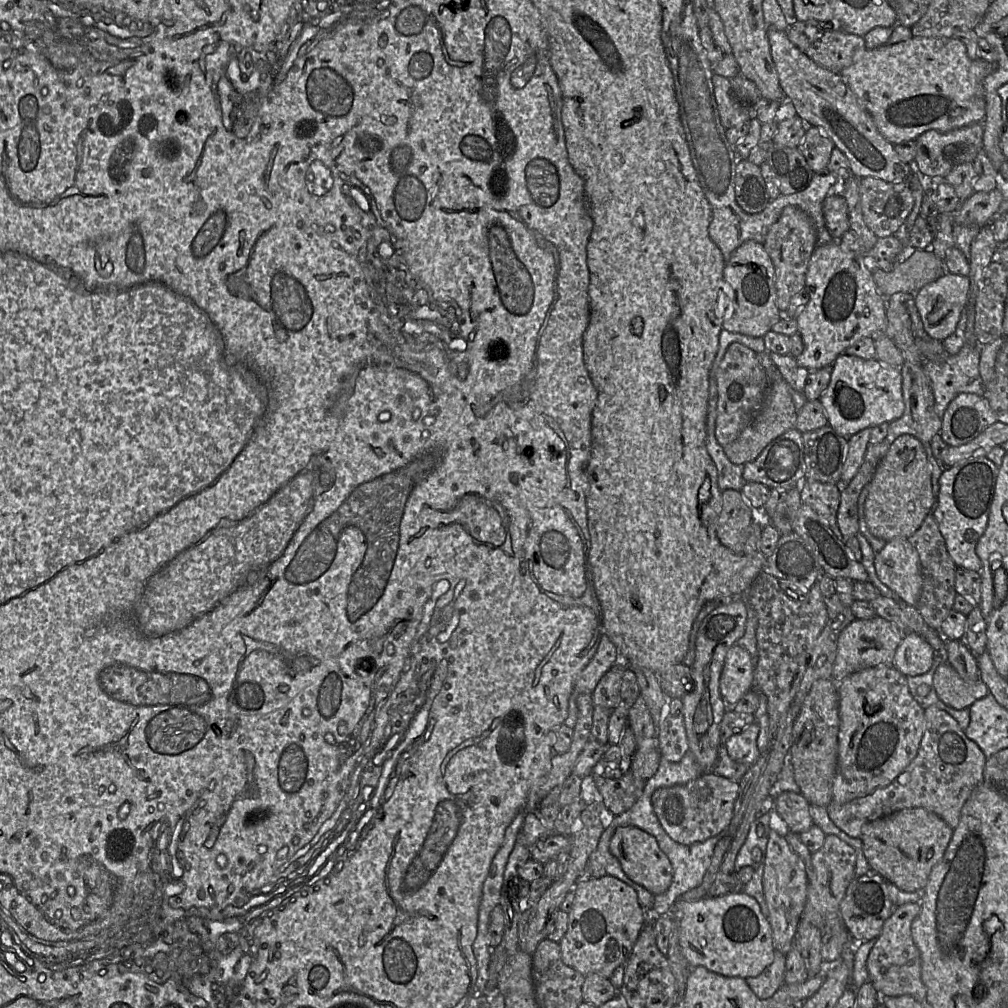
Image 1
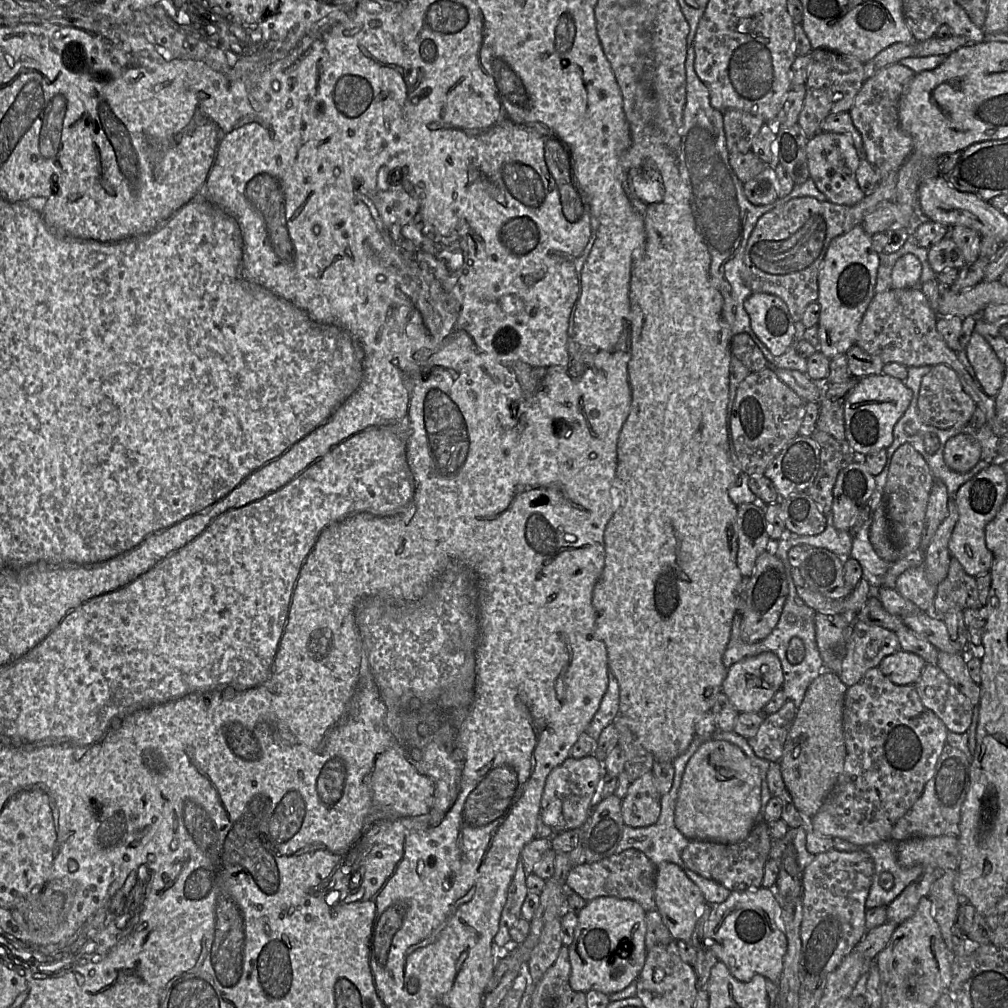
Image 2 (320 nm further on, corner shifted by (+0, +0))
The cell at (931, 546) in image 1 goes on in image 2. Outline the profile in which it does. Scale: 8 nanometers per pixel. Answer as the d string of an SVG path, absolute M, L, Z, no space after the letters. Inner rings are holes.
M951 556L948 574L946 578L937 586L932 613L936 617L943 618L949 611L964 611L969 608L982 608L982 604L979 600L976 579L975 577L968 575L958 560Z

